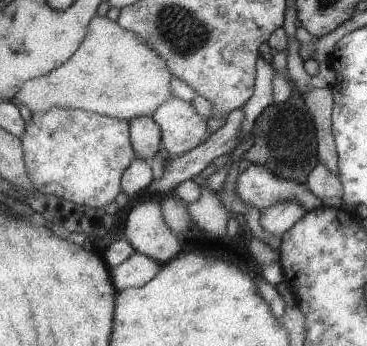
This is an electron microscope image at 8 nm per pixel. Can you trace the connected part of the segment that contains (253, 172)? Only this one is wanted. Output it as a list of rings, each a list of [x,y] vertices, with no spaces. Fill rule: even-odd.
[[[248,164],[244,165],[235,194],[246,206],[255,206],[257,210],[266,209],[268,206],[277,205],[278,202],[295,200],[309,212],[323,206],[322,199],[317,198],[307,184],[278,178],[273,170],[267,166]]]

